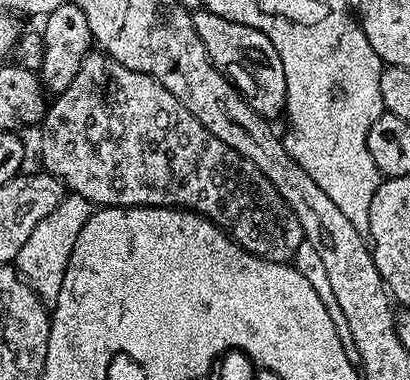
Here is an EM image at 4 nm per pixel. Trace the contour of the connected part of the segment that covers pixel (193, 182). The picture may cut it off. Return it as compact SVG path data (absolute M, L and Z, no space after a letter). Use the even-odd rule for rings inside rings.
M92 50L84 57L78 74L74 74L74 82L70 82L70 86L66 86L66 90L59 93L53 100L56 101L53 104L51 101L47 105L42 127L39 129L41 130L40 160L44 163L41 164L43 171L58 177L60 183L71 195L81 196L94 206L106 208L182 208L197 212L198 215L205 216L207 220L214 222L222 231L228 233L228 237L238 246L242 246L247 252L266 262L286 264L294 260L295 252L305 238L302 222L298 222L294 210L286 206L286 198L282 198L282 194L278 194L278 190L270 186L270 178L266 178L266 174L262 174L262 170L258 170L254 162L242 158L238 150L230 150L226 142L218 142L218 138L214 138L214 134L210 134L210 130L206 130L206 126L202 126L202 122L198 122L198 118L194 118L194 114L190 114L190 110L186 110L186 106L182 106L182 102L178 102L178 98L174 98L174 94L170 94L170 90L163 88L154 78L122 66L117 60L111 60L109 56L104 55L103 51Z

